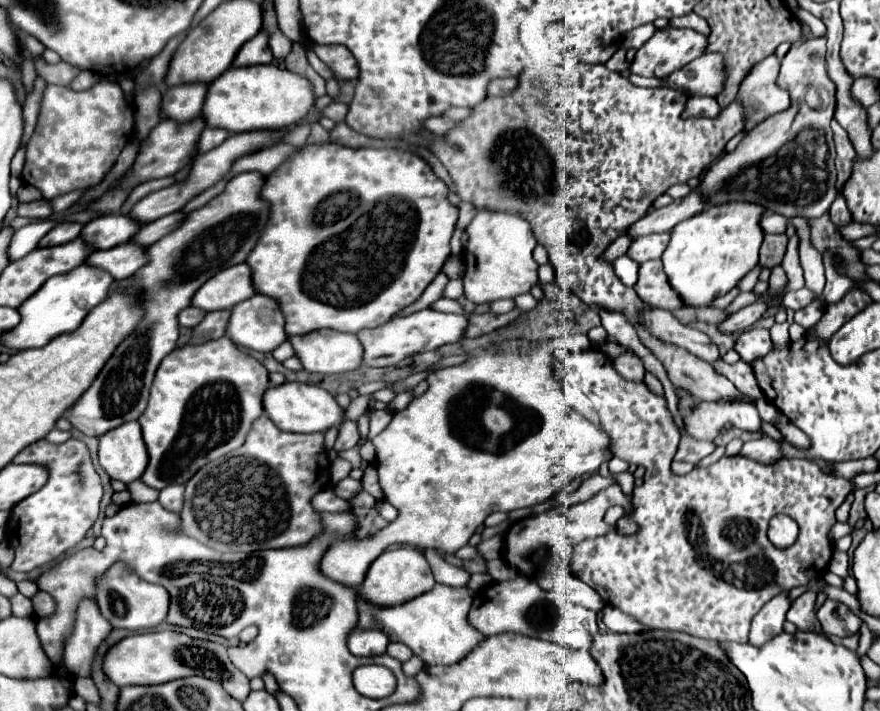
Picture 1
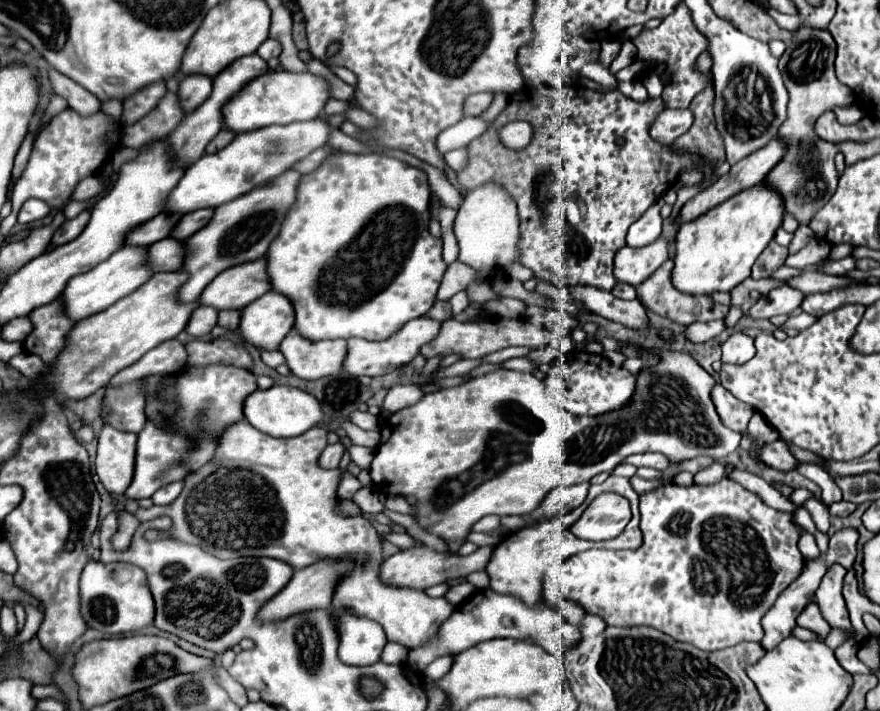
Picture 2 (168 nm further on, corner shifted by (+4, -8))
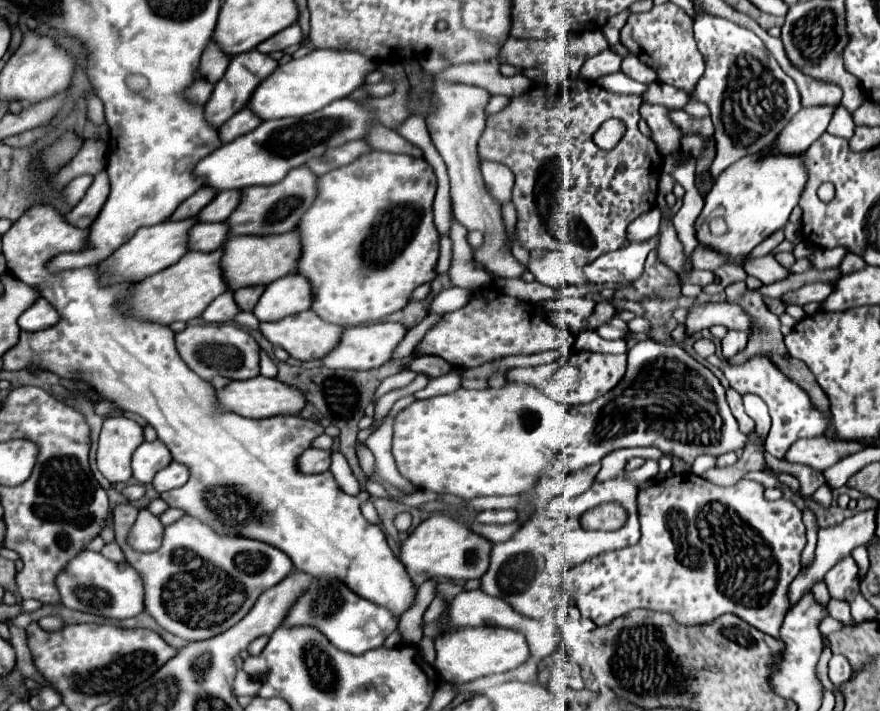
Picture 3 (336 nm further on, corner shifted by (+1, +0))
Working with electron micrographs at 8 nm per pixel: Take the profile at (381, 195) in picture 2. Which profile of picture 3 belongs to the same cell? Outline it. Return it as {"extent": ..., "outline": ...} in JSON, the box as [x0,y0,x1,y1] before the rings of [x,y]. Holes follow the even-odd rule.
{"extent":[296,152,438,326],"outline":[[[368,152],[354,162],[318,176],[318,196],[304,212],[296,230],[300,234],[300,258],[296,272],[302,274],[314,294],[312,308],[322,320],[340,326],[358,326],[382,320],[402,310],[412,292],[432,282],[438,272],[438,230],[434,226],[432,202],[436,194],[436,176],[422,158],[390,152]]]}

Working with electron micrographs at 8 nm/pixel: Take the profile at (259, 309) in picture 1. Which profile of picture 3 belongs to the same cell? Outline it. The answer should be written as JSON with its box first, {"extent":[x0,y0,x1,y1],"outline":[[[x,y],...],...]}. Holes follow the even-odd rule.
{"extent":[252,274,310,322],"outline":[[[288,274],[282,280],[266,286],[252,312],[260,322],[278,322],[286,316],[308,310],[310,304],[310,282],[300,274]]]}

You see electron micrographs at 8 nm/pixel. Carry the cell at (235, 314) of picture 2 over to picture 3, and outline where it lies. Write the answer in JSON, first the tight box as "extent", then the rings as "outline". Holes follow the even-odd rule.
{"extent":[234,288,264,310],"outline":[[[240,288],[238,292],[234,292],[234,300],[238,304],[240,310],[252,310],[258,302],[258,298],[262,296],[264,288]]]}

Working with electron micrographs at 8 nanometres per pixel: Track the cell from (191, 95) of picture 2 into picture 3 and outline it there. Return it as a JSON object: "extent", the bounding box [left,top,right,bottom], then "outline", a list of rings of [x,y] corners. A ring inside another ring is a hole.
{"extent":[200,44,230,82],"outline":[[[208,44],[208,48],[204,50],[202,58],[200,58],[200,74],[202,78],[206,78],[208,82],[218,82],[224,76],[224,70],[228,66],[230,58],[220,52],[220,48],[216,48],[216,44]]]}

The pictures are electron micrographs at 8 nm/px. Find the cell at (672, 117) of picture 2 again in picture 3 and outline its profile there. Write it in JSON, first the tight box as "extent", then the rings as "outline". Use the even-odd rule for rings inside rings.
{"extent":[640,106,680,156],"outline":[[[640,106],[640,116],[648,122],[652,130],[652,140],[662,152],[662,156],[670,156],[680,148],[680,128],[670,120],[670,110],[666,106]]]}

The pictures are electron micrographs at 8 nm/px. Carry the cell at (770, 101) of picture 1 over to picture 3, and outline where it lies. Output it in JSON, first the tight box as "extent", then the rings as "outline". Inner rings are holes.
{"extent":[694,10,802,180],"outline":[[[696,10],[694,38],[706,60],[706,72],[702,80],[698,80],[694,96],[704,102],[712,114],[716,158],[710,166],[710,176],[716,180],[720,172],[736,160],[770,146],[802,106],[794,80],[780,68],[776,58],[754,32],[730,20]]]}

